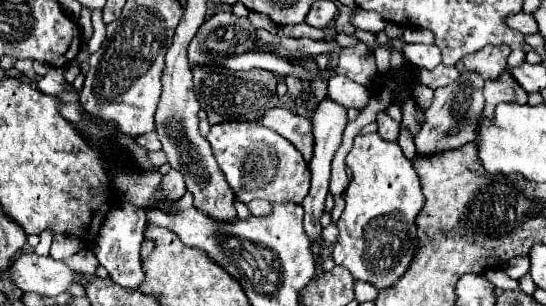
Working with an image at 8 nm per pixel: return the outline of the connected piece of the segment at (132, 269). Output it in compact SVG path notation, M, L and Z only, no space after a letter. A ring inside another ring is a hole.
M125 200L121 204L115 204L111 208L111 212L107 214L107 220L105 220L95 244L91 246L91 250L99 258L101 266L107 268L109 276L117 284L121 284L123 288L129 288L129 290L139 290L139 286L145 280L145 272L141 266L141 258L139 258L139 248L143 242L143 226L147 222L145 212L147 210L143 206L137 208L135 204L125 202Z

